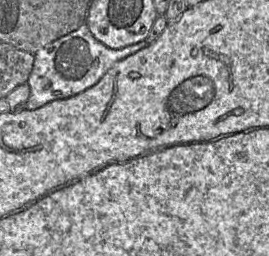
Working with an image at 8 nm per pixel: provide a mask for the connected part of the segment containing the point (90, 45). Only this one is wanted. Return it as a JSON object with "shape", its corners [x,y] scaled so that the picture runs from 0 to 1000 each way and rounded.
{"shape":[[[320,94],[286,117],[175,172],[126,211],[123,270],[100,313],[112,375],[97,426],[130,430],[167,406],[279,375],[353,332],[439,238],[546,184],[539,156],[446,191],[413,191],[372,168]]]}

